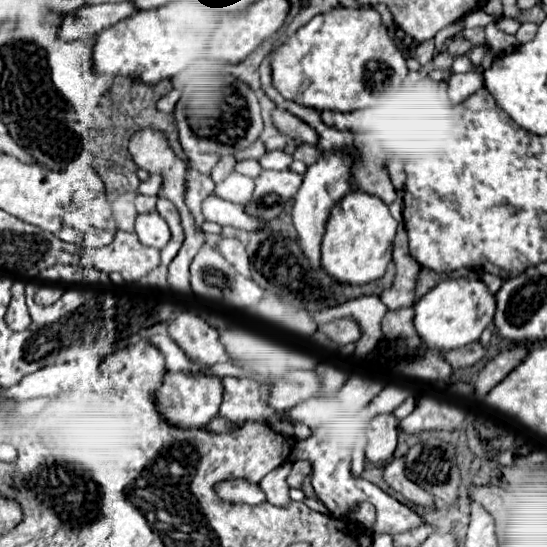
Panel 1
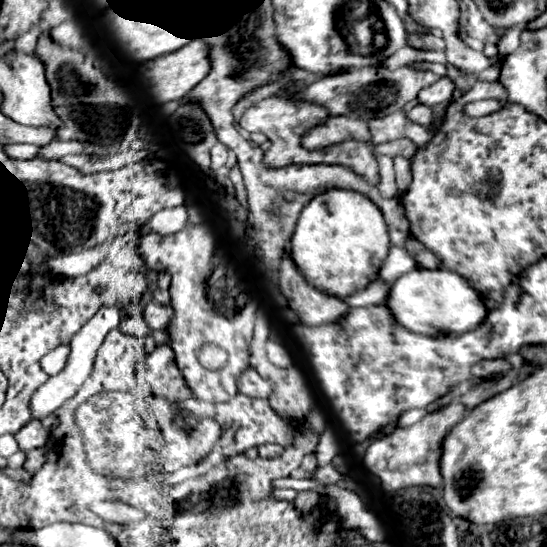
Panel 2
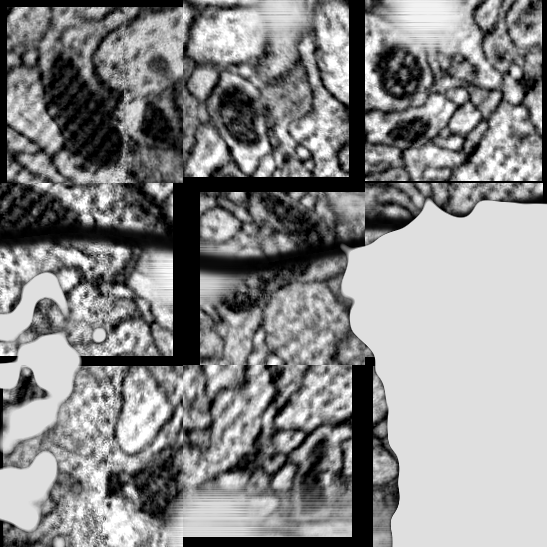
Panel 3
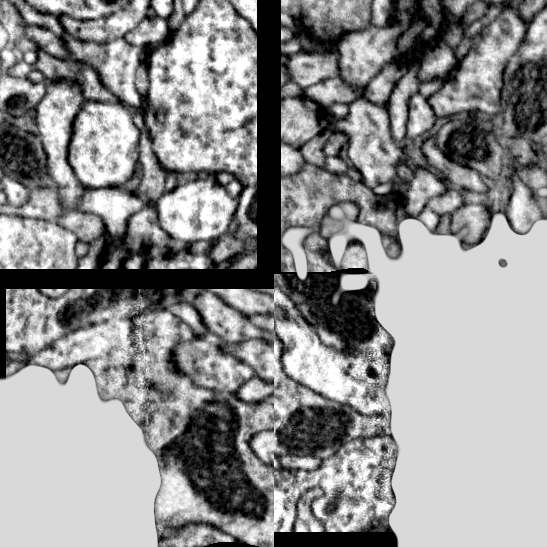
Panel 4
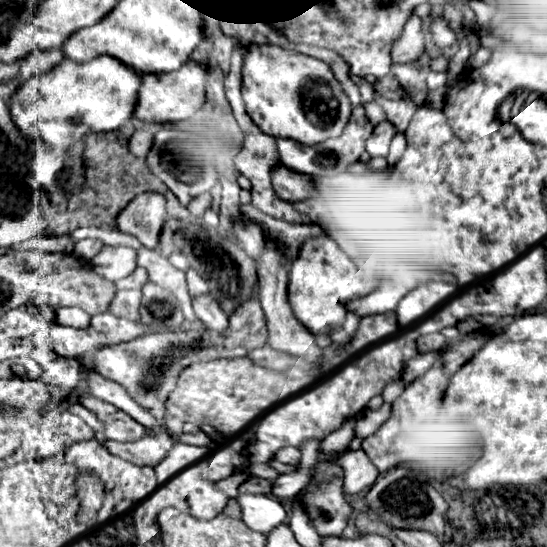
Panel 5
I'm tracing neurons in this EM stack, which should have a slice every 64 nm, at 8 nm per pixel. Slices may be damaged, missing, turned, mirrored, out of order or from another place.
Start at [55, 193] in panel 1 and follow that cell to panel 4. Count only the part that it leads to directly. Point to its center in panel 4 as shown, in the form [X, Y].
[367, 382]

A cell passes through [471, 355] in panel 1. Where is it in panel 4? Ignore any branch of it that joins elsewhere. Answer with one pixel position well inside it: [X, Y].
[228, 247]

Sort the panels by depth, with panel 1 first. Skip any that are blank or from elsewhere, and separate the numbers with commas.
1, 4, 5, 3, 2

